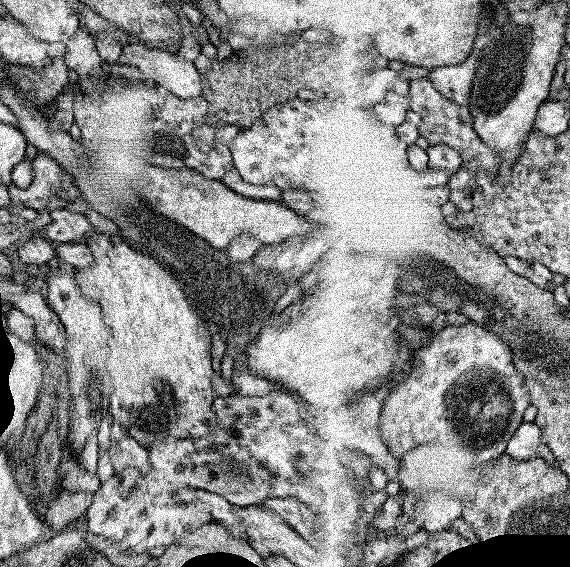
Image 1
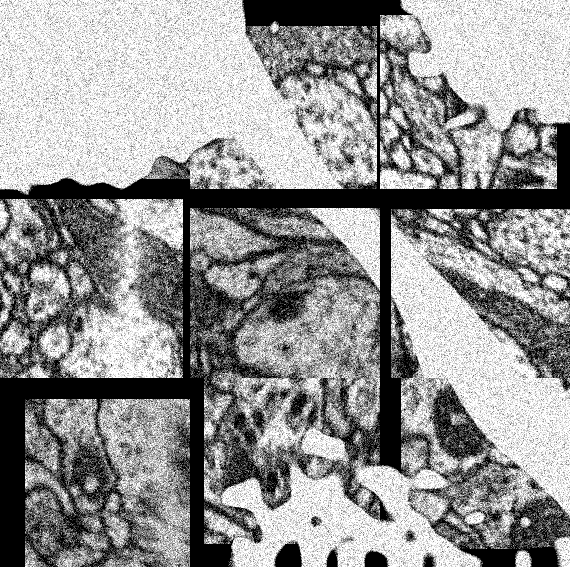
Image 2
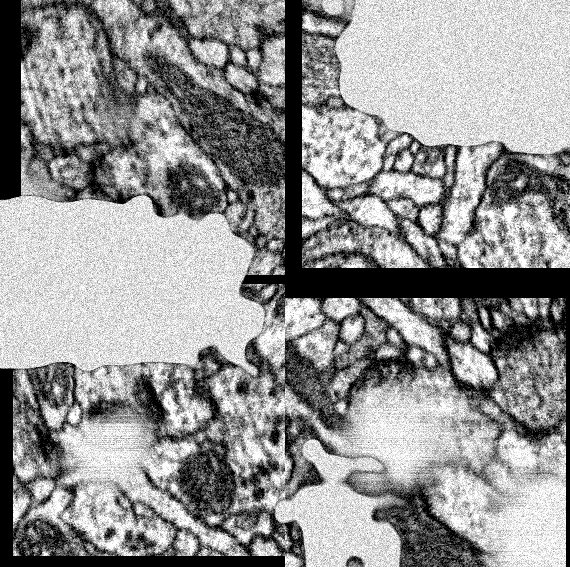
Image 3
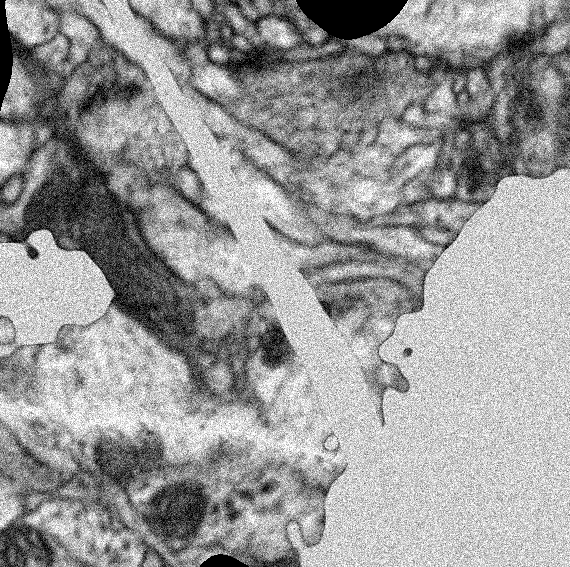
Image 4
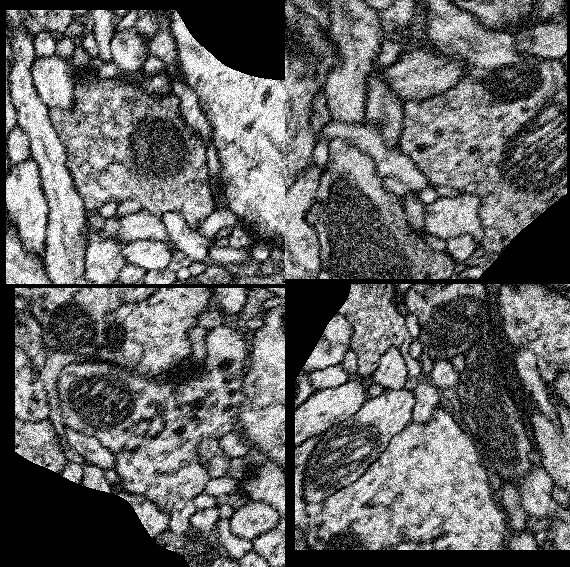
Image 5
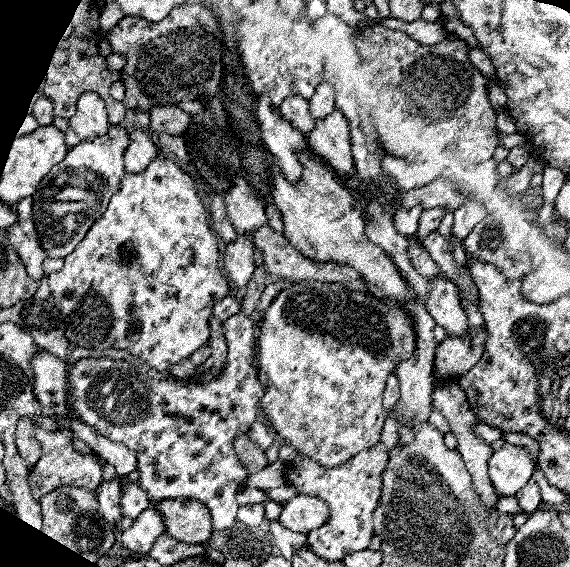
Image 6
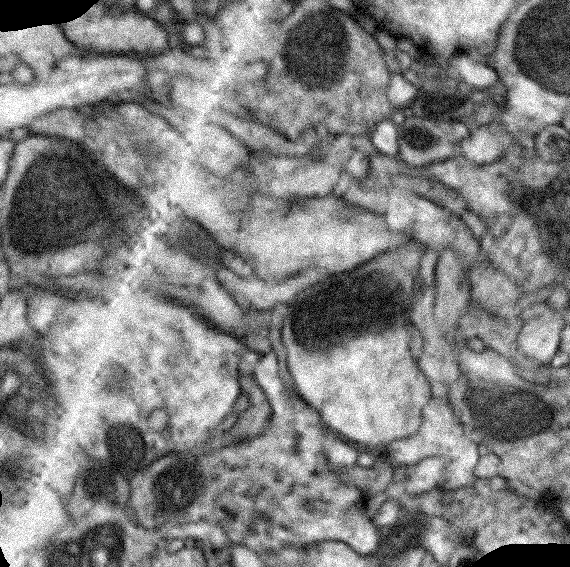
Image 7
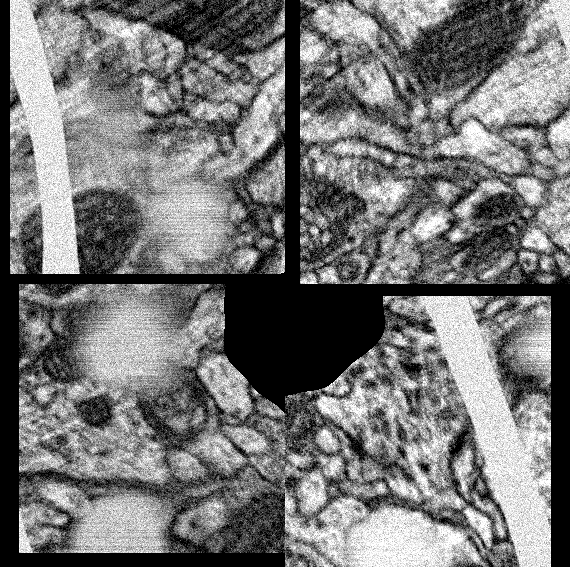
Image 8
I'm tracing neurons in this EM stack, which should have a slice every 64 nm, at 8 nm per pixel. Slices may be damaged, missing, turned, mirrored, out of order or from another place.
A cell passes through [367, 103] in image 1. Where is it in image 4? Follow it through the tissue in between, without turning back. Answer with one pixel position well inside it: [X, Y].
[442, 99]

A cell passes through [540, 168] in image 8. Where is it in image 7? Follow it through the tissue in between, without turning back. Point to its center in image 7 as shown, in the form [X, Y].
[379, 164]

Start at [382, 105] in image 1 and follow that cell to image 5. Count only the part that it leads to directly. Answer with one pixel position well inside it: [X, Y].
[148, 255]

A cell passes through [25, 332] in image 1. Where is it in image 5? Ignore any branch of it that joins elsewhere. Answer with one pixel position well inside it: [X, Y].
[334, 377]

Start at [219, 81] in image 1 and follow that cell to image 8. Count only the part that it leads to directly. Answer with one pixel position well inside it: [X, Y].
[82, 217]

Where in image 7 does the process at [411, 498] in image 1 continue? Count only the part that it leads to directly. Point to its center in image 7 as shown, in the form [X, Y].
[436, 536]

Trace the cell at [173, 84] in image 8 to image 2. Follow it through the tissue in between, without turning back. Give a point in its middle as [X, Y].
[326, 131]

